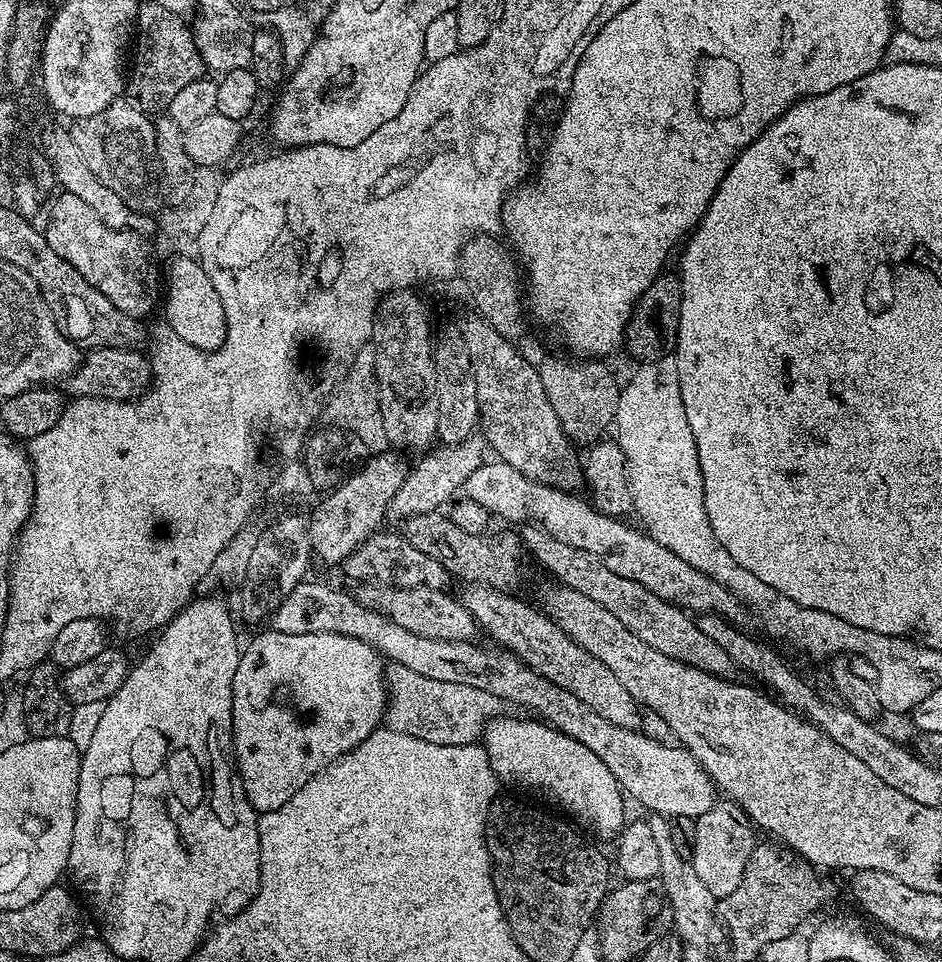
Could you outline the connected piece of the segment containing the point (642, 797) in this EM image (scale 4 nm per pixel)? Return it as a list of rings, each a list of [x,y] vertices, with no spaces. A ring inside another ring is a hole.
[[[300,583],[272,613],[271,631],[282,634],[346,634],[364,640],[389,661],[414,670],[414,674],[422,674],[422,678],[478,686],[478,690],[494,694],[501,702],[513,700],[516,704],[525,704],[559,732],[565,732],[570,738],[582,742],[586,750],[598,754],[598,758],[606,762],[606,770],[614,774],[625,793],[631,799],[633,796],[642,807],[649,808],[649,813],[669,818],[695,818],[706,814],[706,810],[710,810],[710,806],[716,803],[716,785],[687,748],[675,743],[663,744],[652,736],[643,736],[643,731],[606,722],[602,714],[590,710],[590,706],[586,706],[586,702],[582,702],[570,690],[550,682],[531,664],[524,663],[507,650],[496,646],[483,648],[472,640],[422,638],[422,634],[414,634],[398,626],[383,612],[368,607],[357,597],[356,600],[350,593],[339,592],[328,584]]]

